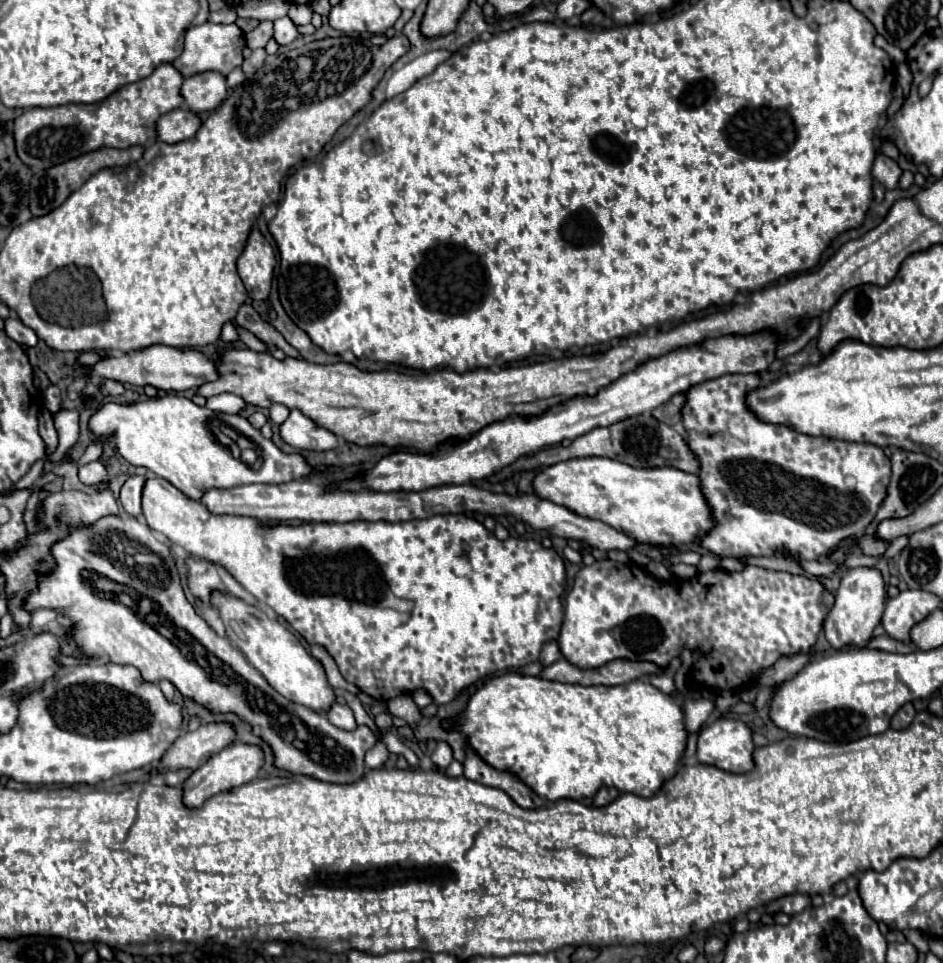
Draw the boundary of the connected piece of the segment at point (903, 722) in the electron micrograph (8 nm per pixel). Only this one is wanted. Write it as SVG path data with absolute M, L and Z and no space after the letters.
M906 703L906 705L902 705L902 709L898 709L898 713L892 717L890 727L892 727L892 729L906 729L906 727L912 723L914 715L916 715L914 705L912 705L912 703Z

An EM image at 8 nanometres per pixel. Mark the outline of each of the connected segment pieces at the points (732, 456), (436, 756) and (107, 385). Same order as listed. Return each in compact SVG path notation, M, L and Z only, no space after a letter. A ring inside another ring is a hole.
M722 375L718 379L694 385L684 393L686 403L680 415L686 429L686 443L700 463L700 489L714 521L714 525L696 541L696 545L718 557L778 557L816 561L822 553L834 549L844 539L862 533L874 519L878 505L886 497L890 459L878 445L872 443L810 437L786 425L760 421L746 403L746 395L760 385L762 379L758 375ZM708 471L716 471L722 481L712 483L710 479L704 479L704 473Z
M438 743L436 751L432 753L430 759L432 759L434 767L438 767L440 771L444 771L444 769L452 763L452 749L450 749L446 743Z
M110 379L102 380L100 389L102 389L102 393L110 396L117 396L125 392L125 388L120 382Z

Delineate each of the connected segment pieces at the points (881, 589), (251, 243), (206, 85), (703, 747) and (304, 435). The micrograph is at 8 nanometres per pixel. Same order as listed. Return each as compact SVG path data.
M876 567L848 569L840 579L840 587L834 595L834 605L824 621L824 633L828 643L834 649L840 649L846 643L852 645L852 649L860 649L862 645L866 645L868 639L872 637L874 627L880 623L884 601L886 601L886 585L882 573Z
M252 227L246 247L238 259L238 275L244 281L244 287L252 299L266 299L274 275L274 249L264 241L258 227Z
M218 71L196 73L188 79L184 79L182 95L194 113L214 111L228 95L226 77Z
M718 719L712 725L704 725L700 729L698 743L696 743L696 757L700 763L718 767L728 773L750 771L754 767L752 751L754 751L754 743L752 743L750 729L742 721L734 721L734 719Z
M294 409L290 417L280 425L280 435L288 445L296 449L330 451L338 447L338 439L334 433L316 425L310 417L306 417L298 409Z

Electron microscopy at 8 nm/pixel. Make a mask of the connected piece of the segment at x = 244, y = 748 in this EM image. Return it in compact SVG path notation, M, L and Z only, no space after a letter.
M244 743L228 745L226 749L222 749L222 751L216 753L214 757L210 757L210 761L206 761L206 765L198 767L198 769L182 783L182 803L184 803L188 809L202 807L206 799L210 799L210 797L214 797L214 795L218 795L218 793L254 781L254 779L258 777L260 767L262 767L262 751L260 751L260 747L256 747L256 745L244 745Z

